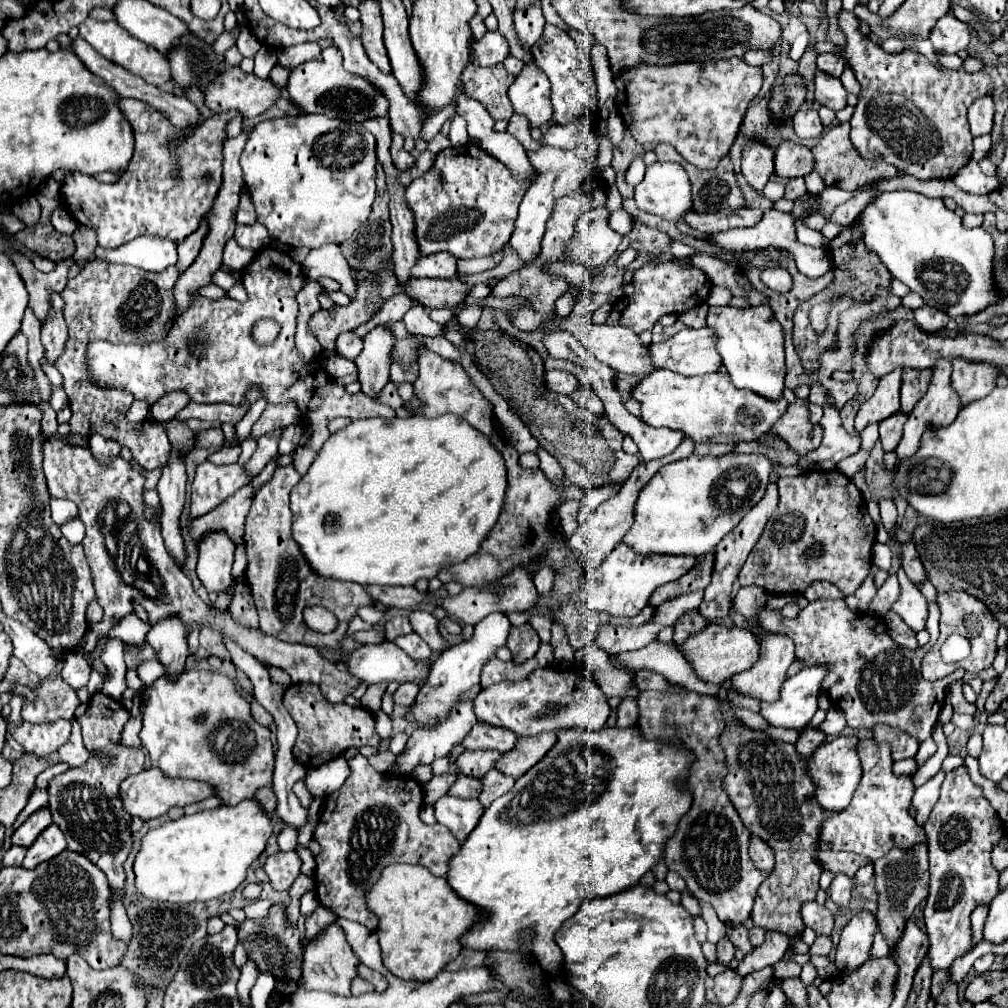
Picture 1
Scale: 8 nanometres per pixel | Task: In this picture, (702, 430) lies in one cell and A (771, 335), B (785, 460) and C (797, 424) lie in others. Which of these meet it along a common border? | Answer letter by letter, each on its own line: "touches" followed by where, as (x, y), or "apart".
A: touches (751, 390)
B: touches (753, 440)
C: touches (777, 418)

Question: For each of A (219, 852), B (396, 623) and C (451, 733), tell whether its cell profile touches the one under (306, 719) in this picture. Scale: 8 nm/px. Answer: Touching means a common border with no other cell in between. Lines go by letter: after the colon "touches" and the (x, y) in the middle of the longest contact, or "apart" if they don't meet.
A: apart
B: apart
C: apart

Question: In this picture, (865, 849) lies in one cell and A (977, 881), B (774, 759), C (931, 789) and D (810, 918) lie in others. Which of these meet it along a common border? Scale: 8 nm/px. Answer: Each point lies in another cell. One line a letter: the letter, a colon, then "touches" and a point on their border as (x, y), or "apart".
A: touches (925, 834)
B: touches (820, 827)
C: touches (913, 795)
D: apart

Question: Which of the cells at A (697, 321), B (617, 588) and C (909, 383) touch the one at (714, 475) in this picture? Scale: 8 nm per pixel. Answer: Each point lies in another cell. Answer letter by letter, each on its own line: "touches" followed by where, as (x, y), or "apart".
A: apart
B: touches (657, 554)
C: apart

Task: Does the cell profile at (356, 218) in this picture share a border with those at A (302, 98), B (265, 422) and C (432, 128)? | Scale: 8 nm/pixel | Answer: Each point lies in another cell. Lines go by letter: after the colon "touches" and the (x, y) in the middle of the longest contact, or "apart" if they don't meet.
A: touches (334, 118)
B: apart
C: apart

